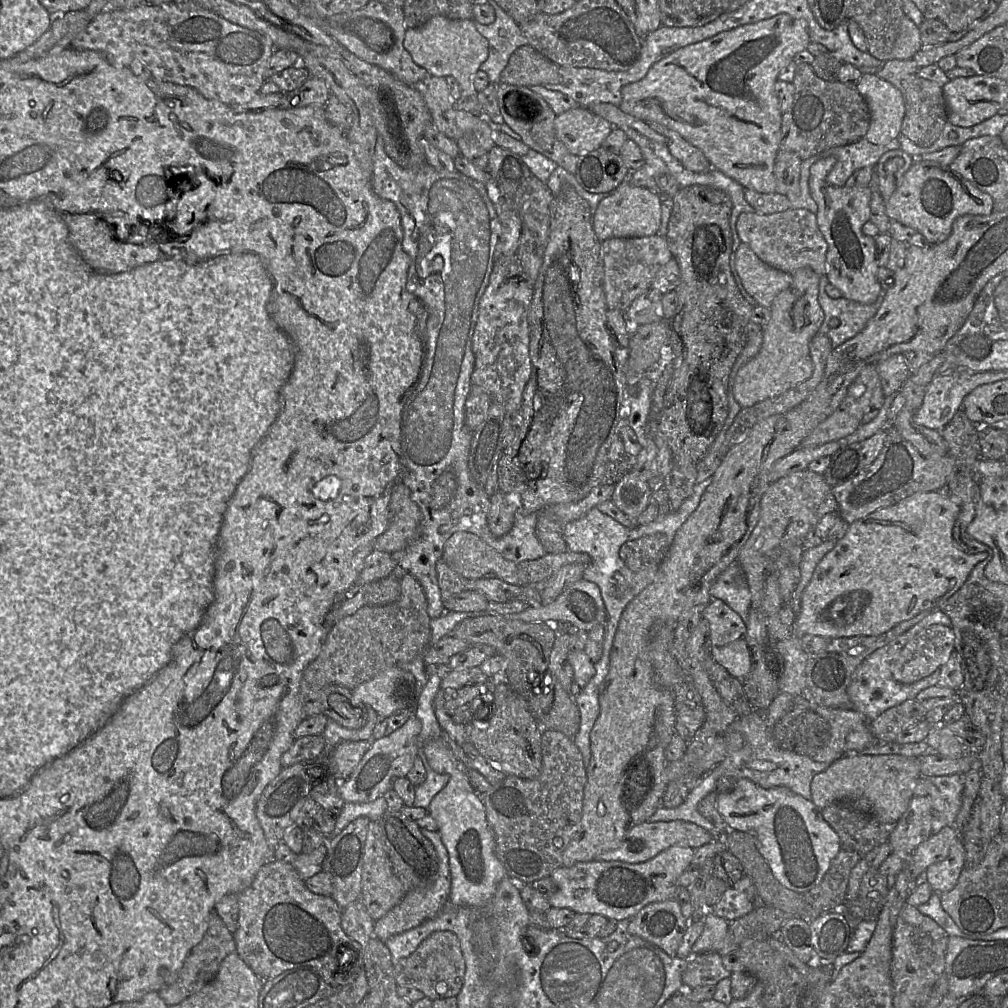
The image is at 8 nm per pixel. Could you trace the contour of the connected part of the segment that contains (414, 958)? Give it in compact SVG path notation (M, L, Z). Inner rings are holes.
M448 930L429 935L408 957L401 959L394 967L398 986L410 986L422 991L431 1000L456 996L464 984L466 964L457 935Z

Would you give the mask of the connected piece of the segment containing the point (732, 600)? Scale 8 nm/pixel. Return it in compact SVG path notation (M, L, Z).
M735 561L724 570L710 587L712 599L725 602L748 625L751 609L751 593L745 580L745 573L739 563Z

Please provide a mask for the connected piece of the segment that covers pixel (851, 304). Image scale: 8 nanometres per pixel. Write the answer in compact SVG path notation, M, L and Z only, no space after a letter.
M826 274L820 275L818 302L823 310L824 320L818 332L830 338L834 349L856 336L866 326L878 311L888 289L881 288L876 301L866 305L843 296L832 299L825 291L828 283Z

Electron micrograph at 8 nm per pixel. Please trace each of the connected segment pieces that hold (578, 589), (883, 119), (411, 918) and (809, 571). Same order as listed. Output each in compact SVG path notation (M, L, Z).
M582 578L567 587L548 605L530 605L522 612L503 616L524 622L546 622L552 625L569 624L574 630L589 632L596 625L606 622L607 612L598 585Z
M862 74L856 86L870 111L870 126L865 138L872 144L886 144L901 135L901 124L905 115L905 104L901 91L876 74Z
M421 828L421 831L424 836L432 841L439 857L439 868L436 874L436 880L432 884L409 891L399 905L395 906L386 916L375 921L373 934L384 943L391 936L411 930L421 925L426 920L435 917L449 900L451 891L451 873L448 850L442 841L439 831L430 831L426 828Z
M823 540L819 546L804 549L800 562L800 580L789 603L796 616L800 610L802 593L809 584L816 566L826 553L833 549L834 545L835 543L832 541Z

